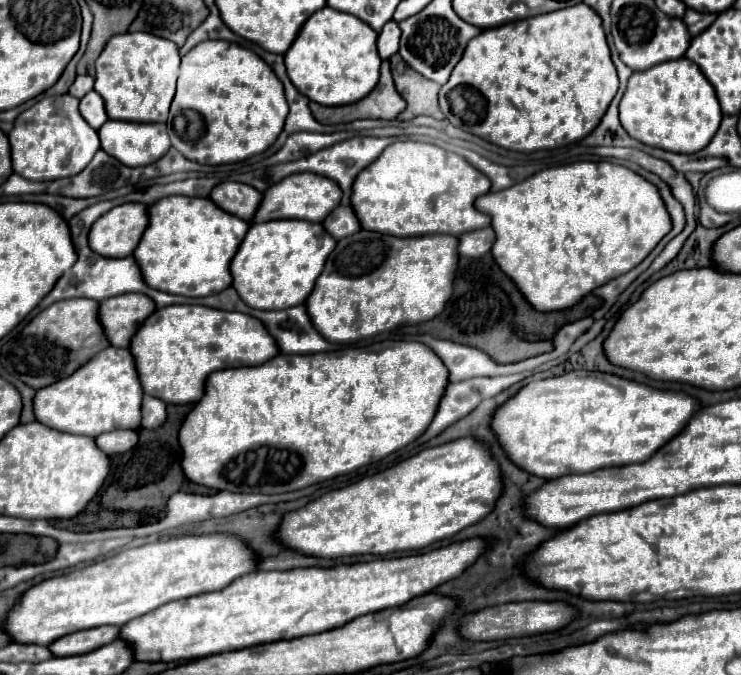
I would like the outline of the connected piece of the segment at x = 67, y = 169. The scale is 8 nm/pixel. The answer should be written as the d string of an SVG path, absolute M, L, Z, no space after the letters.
M69 93L43 97L41 101L37 101L33 107L23 111L15 119L15 125L9 133L9 143L11 143L13 171L17 175L31 179L31 181L53 181L53 179L61 179L61 177L73 177L75 173L81 173L85 169L85 165L89 165L93 155L99 151L99 135L81 117L77 105L79 105L79 99L71 97Z

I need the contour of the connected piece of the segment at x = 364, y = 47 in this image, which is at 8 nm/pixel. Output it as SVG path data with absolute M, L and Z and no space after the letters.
M323 7L315 11L285 53L291 83L319 105L347 105L361 101L379 81L381 57L375 47L377 33L355 15Z

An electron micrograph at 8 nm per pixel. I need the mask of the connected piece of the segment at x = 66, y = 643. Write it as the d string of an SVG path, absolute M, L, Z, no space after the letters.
M101 625L95 629L85 629L79 633L69 633L67 637L61 637L49 645L51 653L55 657L69 657L69 655L83 655L89 651L95 651L111 641L115 641L121 633L121 627L117 625Z

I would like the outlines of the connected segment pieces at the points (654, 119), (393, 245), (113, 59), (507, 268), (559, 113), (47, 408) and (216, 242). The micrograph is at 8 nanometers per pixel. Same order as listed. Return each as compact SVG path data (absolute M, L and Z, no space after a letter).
M685 57L633 73L619 105L621 125L633 139L673 153L697 153L703 149L719 129L721 117L713 85L703 77L699 65Z
M363 229L337 241L305 307L315 329L327 341L353 345L361 339L437 317L453 293L457 263L457 237L423 235L399 239Z
M151 33L113 35L97 59L95 91L103 97L109 119L165 123L179 75L179 49L173 41Z
M577 161L577 163L571 163L571 165L559 165L559 167L543 169L543 171L531 175L529 179L525 179L525 181L521 181L521 183L509 187L509 189L491 191L487 195L481 195L475 201L475 207L481 213L487 213L491 217L491 225L493 225L493 229L497 233L497 241L495 241L491 253L493 253L497 265L501 267L503 273L507 273L517 283L519 291L525 295L525 299L537 311L561 311L561 309L569 309L569 307L577 305L593 289L609 283L611 279L615 279L619 275L625 275L635 265L639 265L655 249L655 245L671 231L671 217L667 213L667 207L665 207L657 187L653 183L649 183L647 179L639 177L637 173L633 173L631 169L627 169L623 165L617 165L617 163L607 163L607 161L599 161L599 163L595 163L595 161Z
M579 3L575 7L567 7L567 9L559 9L559 11L551 11L545 15L537 15L531 19L521 19L521 21L513 21L513 23L505 23L501 27L493 27L483 31L481 35L477 35L465 49L459 65L455 65L447 85L441 85L439 91L439 107L445 113L445 119L449 123L453 123L455 127L461 125L463 131L469 131L489 143L495 143L503 149L511 149L511 151L521 151L521 153L533 153L539 149L557 149L557 147L565 147L571 145L575 141L581 141L583 137L587 137L587 133L591 133L591 129L595 129L595 125L599 125L601 117L607 111L607 105L611 103L611 99L615 97L619 89L619 79L617 79L617 71L615 65L611 61L609 55L609 47L605 41L605 33L603 33L603 25L601 25L601 17L585 3Z
M107 347L95 355L83 369L71 377L39 389L35 395L35 417L43 425L75 435L91 435L115 429L139 429L139 405L143 403L143 387L129 349Z
M183 195L157 201L149 207L149 215L149 227L133 251L149 287L183 297L207 297L231 285L229 261L249 229L247 221L225 213L211 199Z

